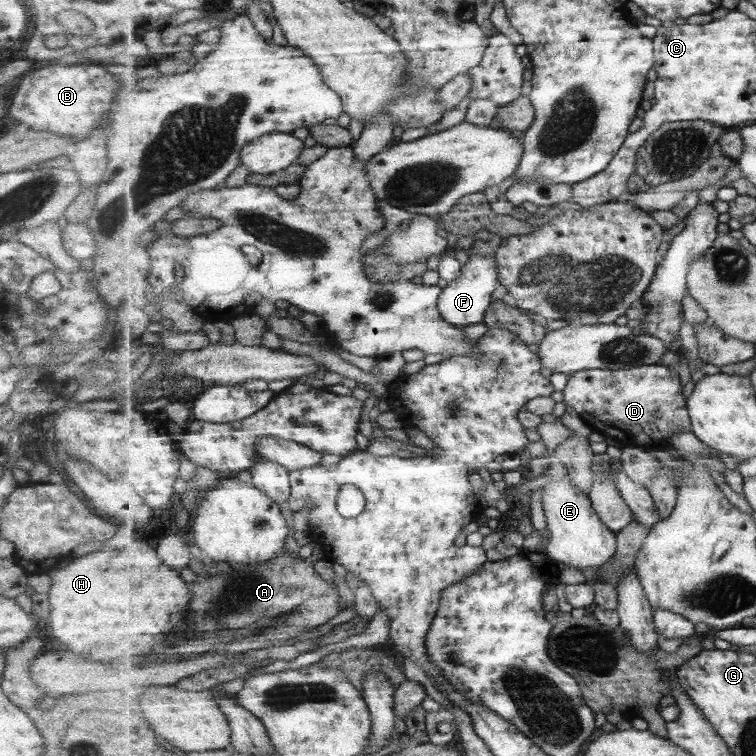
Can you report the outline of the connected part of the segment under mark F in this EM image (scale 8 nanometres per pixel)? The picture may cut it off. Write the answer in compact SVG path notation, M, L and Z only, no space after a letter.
M470 252L469 261L464 265L461 276L440 294L438 306L443 318L460 329L483 323L493 302L493 292L499 283L500 271L496 265L495 253L492 256L480 256Z

